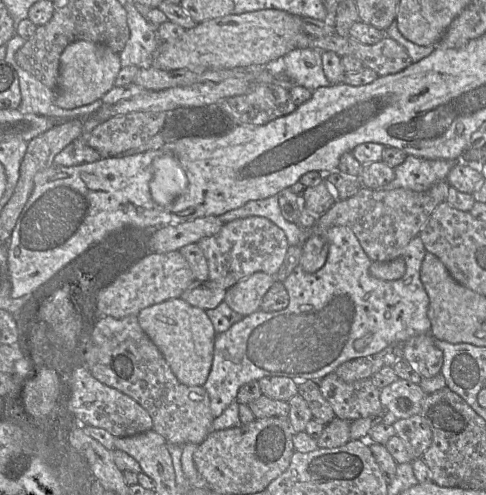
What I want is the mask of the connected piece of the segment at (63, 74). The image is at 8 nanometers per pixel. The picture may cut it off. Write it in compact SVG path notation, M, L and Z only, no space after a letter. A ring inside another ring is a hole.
M77 40L68 44L60 56L58 84L54 103L62 109L74 109L101 99L115 86L115 79L121 70L119 53L103 44Z

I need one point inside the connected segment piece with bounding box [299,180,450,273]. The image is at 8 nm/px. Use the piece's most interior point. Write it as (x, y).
(385, 221)

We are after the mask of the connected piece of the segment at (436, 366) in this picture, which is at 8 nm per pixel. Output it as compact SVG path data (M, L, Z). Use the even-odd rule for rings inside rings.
M420 334L408 339L404 344L403 357L422 378L433 378L441 373L443 352L436 346L430 334Z

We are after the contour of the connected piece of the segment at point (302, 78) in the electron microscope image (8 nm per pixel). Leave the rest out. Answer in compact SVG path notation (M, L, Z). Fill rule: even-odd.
M294 48L282 57L285 65L284 77L289 83L311 91L332 85L323 71L322 52L314 48Z

